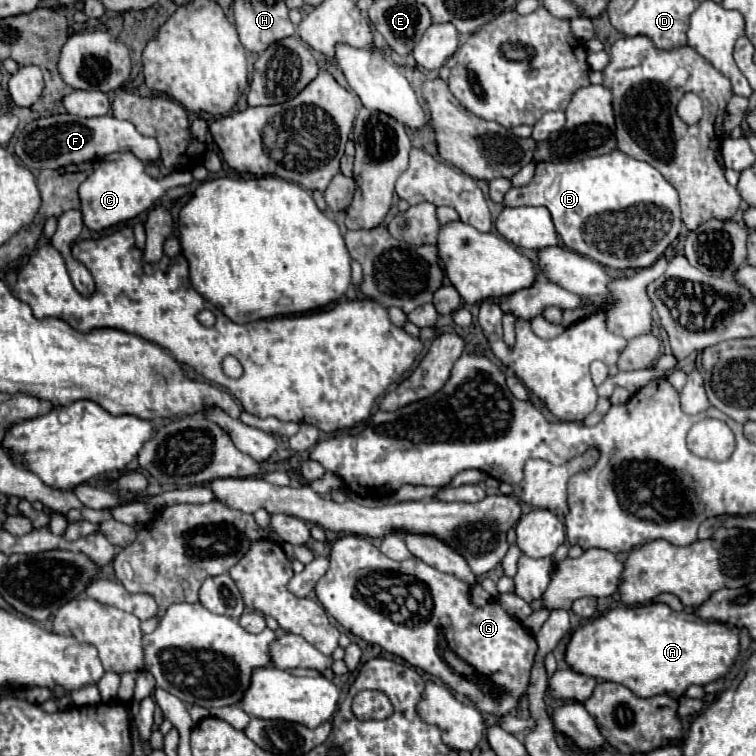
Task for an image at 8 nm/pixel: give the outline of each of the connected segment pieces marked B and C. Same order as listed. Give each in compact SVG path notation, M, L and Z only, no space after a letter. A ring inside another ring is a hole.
M621 150L577 162L539 162L529 184L511 188L505 194L505 206L545 206L551 212L555 230L567 248L615 270L649 268L663 256L665 248L681 230L677 190L649 162L631 158ZM633 208L637 208L637 216L629 214Z
M131 152L107 154L99 160L99 168L95 168L95 172L79 188L83 222L91 230L103 230L119 222L127 222L139 216L141 212L149 210L165 194L167 188L189 184L191 180L193 180L191 172L173 172L171 176L165 178L151 178L145 172L143 162L135 158L135 154Z

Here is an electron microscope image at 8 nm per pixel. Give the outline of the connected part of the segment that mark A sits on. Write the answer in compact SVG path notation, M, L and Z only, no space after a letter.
M659 602L633 606L633 608L625 608L625 606L613 608L607 614L601 614L599 618L585 622L573 632L565 652L565 660L575 672L593 676L597 680L623 684L639 698L651 698L659 694L681 698L691 684L705 686L709 682L725 678L731 672L737 656L739 656L737 626L703 620L697 614L689 614L689 612L675 612L667 604L659 604Z

